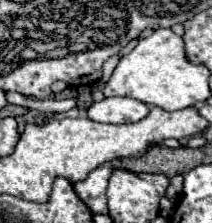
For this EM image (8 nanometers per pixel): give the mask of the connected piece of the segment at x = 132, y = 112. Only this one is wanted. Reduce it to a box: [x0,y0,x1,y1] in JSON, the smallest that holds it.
[88,98,148,124]

